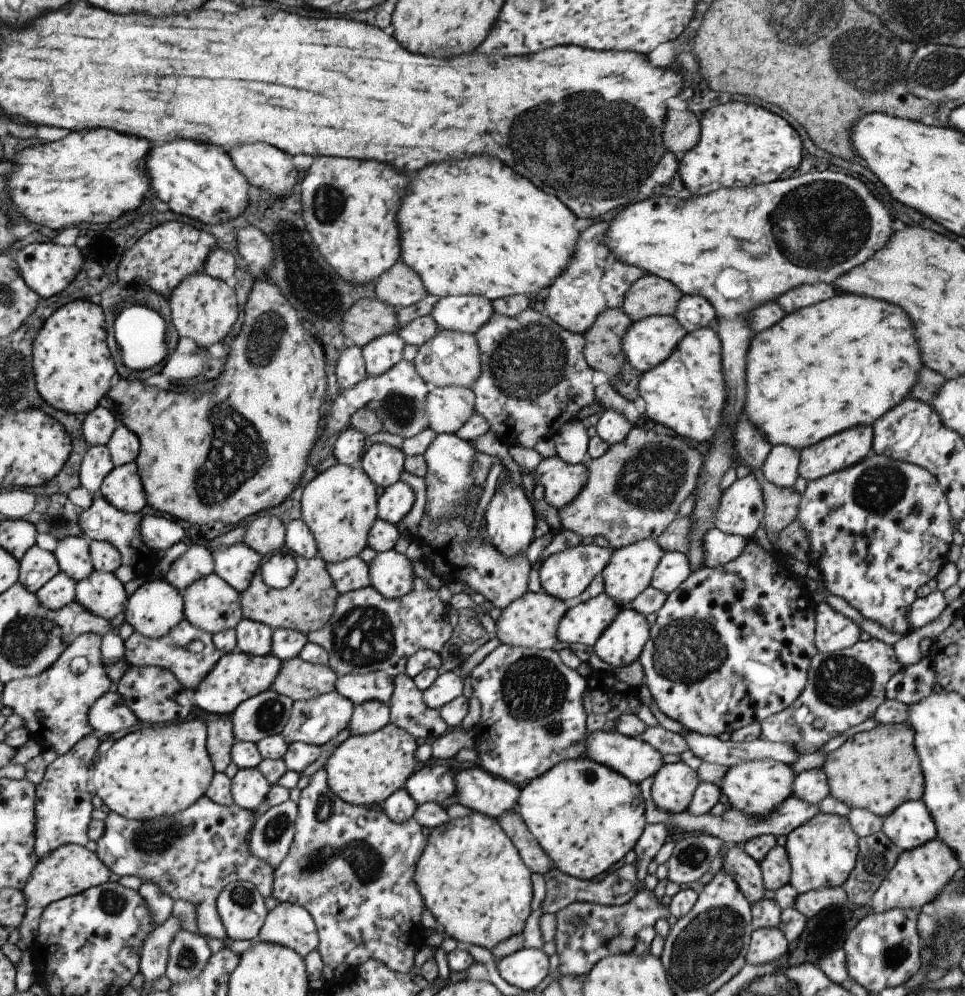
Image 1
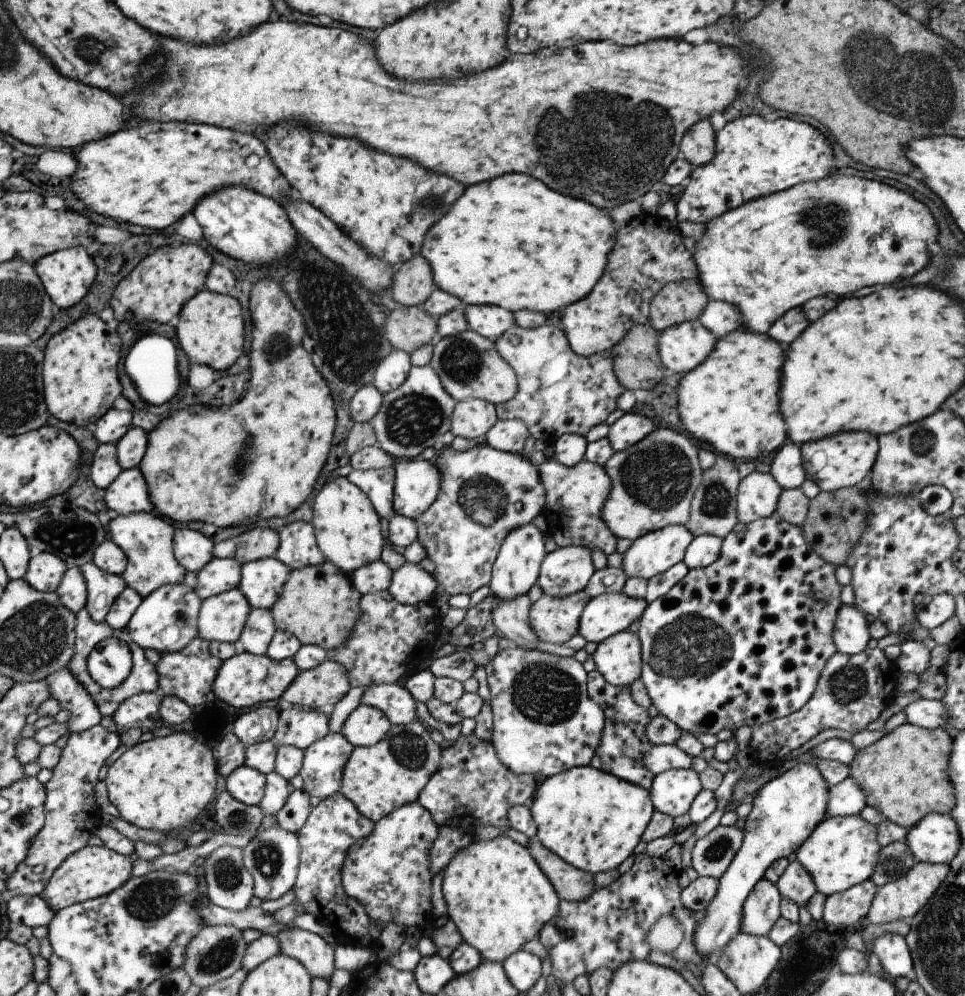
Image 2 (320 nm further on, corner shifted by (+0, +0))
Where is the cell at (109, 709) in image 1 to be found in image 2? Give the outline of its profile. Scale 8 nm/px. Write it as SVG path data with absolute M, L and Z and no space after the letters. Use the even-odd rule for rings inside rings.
M154 691L137 694L121 702L111 716L116 725L116 732L130 728L151 732L160 719L158 709L161 700L162 695Z

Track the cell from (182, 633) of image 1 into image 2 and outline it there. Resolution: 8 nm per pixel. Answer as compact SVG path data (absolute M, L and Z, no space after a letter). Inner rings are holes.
M197 636L183 647L178 652L159 654L160 660L155 664L158 675L157 692L165 697L177 698L193 708L215 699L212 685L222 662L208 652L208 642Z

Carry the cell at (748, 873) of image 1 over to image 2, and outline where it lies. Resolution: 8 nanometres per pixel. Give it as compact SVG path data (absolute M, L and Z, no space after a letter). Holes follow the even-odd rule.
M761 878L745 898L740 931L756 936L766 936L773 922L780 918L780 901L777 888L769 880Z

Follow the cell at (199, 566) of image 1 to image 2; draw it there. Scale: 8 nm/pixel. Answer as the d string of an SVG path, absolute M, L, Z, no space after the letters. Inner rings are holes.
M213 556L212 560L195 575L197 584L193 592L197 594L199 600L204 600L215 594L237 589L241 568L233 558L219 559Z

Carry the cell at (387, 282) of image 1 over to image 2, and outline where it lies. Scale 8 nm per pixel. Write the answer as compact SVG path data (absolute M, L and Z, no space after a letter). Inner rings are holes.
M420 255L397 265L388 292L397 306L421 306L435 288L428 261Z

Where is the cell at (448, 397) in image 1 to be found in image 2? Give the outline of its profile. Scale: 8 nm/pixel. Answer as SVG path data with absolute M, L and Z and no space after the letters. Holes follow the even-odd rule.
M480 399L457 401L450 417L453 437L476 439L485 435L496 424L495 405Z

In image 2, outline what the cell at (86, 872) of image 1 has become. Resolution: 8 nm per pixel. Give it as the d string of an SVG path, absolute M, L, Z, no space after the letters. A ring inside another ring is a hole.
M105 845L86 846L70 855L49 882L44 900L55 910L109 895L120 888L132 874L132 862L127 855L114 852Z

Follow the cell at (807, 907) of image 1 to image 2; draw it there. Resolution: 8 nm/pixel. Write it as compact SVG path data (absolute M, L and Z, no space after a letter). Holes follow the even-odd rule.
M868 879L843 892L829 894L823 902L821 920L837 928L857 929L859 920L867 914L877 890L875 884Z

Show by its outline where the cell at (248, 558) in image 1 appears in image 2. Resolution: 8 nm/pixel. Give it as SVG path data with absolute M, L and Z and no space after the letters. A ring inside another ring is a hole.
M274 557L250 561L240 566L237 590L245 596L251 609L269 609L285 584L290 569Z

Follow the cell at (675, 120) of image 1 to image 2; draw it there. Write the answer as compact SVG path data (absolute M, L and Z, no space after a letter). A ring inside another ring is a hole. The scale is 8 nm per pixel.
M707 120L685 132L679 144L679 155L690 165L699 167L711 162L715 155L715 134Z

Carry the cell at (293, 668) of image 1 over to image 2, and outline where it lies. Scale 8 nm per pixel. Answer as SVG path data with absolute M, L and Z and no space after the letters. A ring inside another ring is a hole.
M326 660L316 668L299 671L279 701L285 706L330 711L349 689L345 668Z

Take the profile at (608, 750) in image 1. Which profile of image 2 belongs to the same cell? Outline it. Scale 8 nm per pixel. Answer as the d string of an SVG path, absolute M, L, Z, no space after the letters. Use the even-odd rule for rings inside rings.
M653 745L642 760L654 776L668 769L690 769L692 764L692 757L676 745Z

